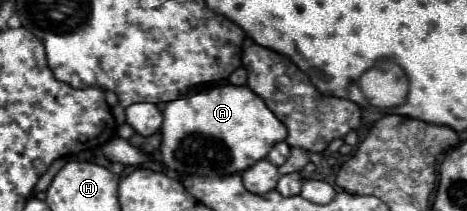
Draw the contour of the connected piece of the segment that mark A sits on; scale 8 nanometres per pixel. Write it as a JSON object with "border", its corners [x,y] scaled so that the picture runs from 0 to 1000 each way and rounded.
{"border":[[[473,398],[456,408],[443,436],[426,436],[362,483],[358,512],[349,521],[345,635],[349,664],[340,692],[340,739],[362,806],[405,834],[490,834],[503,815],[520,815],[546,768],[563,758],[593,673],[606,673],[615,654],[615,607],[567,502],[567,483],[550,445],[542,445],[542,427],[533,427],[529,408]]]}

